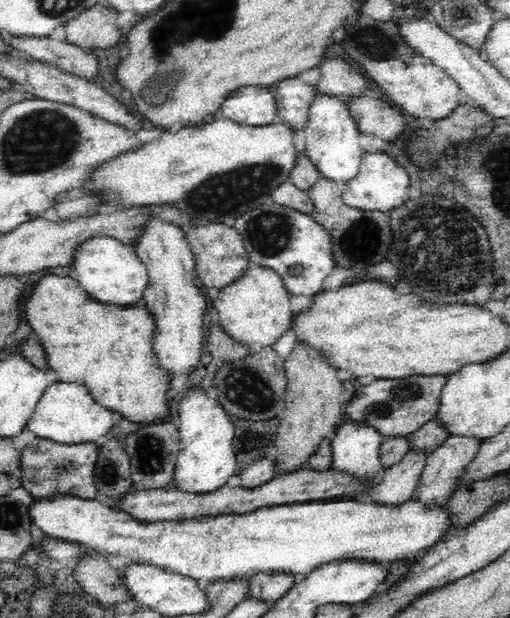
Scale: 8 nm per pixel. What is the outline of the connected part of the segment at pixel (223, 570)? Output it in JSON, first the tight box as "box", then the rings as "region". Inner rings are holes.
{"box":[28,494,456,581],"region":[[[50,494],[44,498],[34,498],[28,514],[37,525],[52,537],[62,537],[66,541],[80,541],[100,554],[122,555],[137,564],[147,564],[184,574],[194,580],[217,581],[219,578],[254,576],[259,572],[284,570],[301,578],[324,563],[342,558],[368,558],[373,561],[412,560],[420,558],[438,542],[456,532],[456,521],[447,503],[424,503],[411,498],[399,505],[386,506],[382,503],[358,500],[334,500],[326,503],[301,503],[264,507],[244,515],[204,516],[186,521],[163,521],[142,523],[132,520],[128,513],[110,507],[103,499],[85,499],[72,494]]]}

